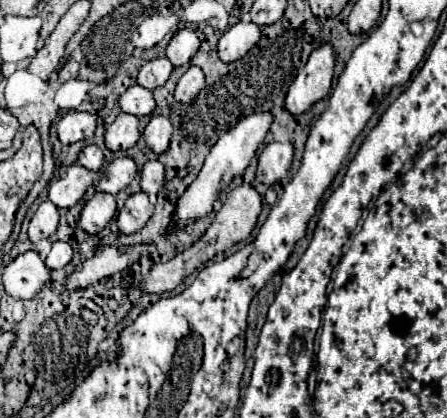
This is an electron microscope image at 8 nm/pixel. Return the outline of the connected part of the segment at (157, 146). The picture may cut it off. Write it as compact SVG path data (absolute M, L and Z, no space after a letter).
M151 116L149 124L143 130L143 138L147 142L147 146L155 152L155 154L163 154L167 150L167 144L171 140L171 122L165 116Z

